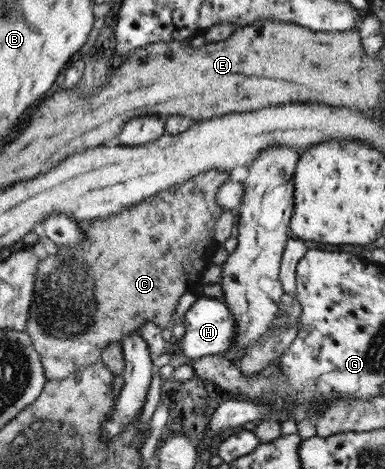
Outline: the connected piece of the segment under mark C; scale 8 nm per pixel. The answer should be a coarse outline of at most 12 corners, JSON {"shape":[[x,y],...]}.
{"shape":[[207,170],[38,260],[47,381],[171,329],[220,244]]}

